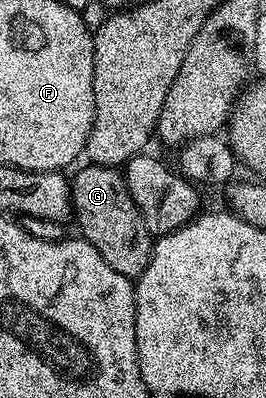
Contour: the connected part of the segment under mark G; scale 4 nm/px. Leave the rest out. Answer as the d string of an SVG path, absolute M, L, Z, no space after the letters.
M85 163L77 174L72 174L71 192L71 217L74 222L77 220L81 228L80 236L90 241L95 251L99 251L99 255L103 255L103 259L107 259L107 263L119 271L119 275L130 279L141 277L153 258L155 237L149 232L147 223L143 223L143 215L139 215L139 207L135 207L127 191L124 176L108 165Z

